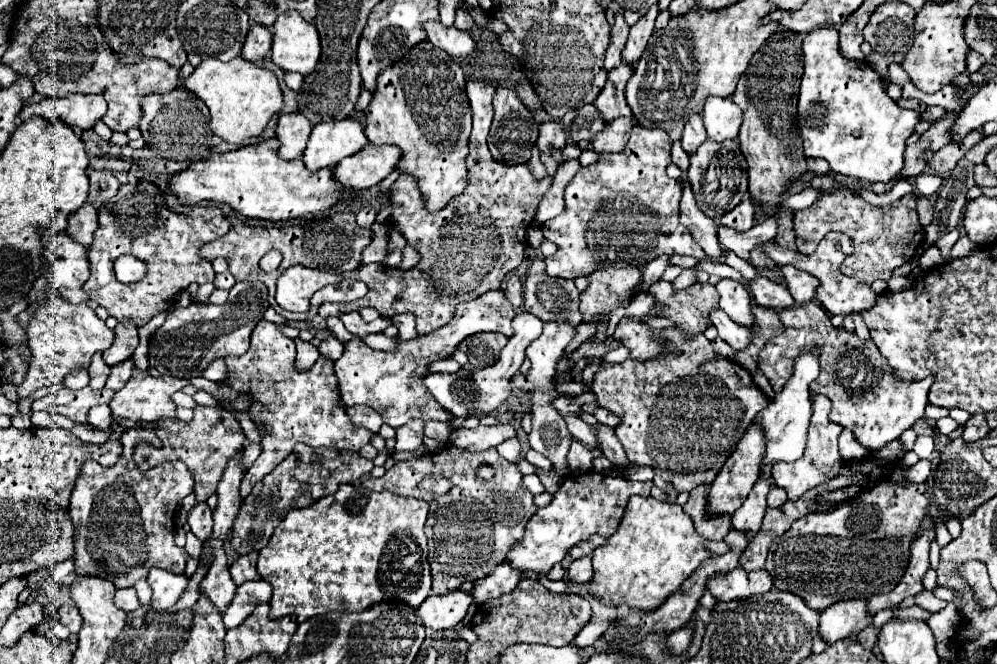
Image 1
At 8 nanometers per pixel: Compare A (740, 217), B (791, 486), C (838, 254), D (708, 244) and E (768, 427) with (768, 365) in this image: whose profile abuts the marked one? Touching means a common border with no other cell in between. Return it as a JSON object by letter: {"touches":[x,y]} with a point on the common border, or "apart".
{"A":"apart","B":{"touches":[830,408]},"C":{"touches":[822,307]},"D":"apart","E":{"touches":[793,370]}}

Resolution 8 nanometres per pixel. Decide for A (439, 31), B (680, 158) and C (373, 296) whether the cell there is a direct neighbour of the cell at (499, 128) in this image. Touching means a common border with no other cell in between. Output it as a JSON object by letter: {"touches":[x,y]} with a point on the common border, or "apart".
{"A":"apart","B":"apart","C":{"touches":[487,135]}}

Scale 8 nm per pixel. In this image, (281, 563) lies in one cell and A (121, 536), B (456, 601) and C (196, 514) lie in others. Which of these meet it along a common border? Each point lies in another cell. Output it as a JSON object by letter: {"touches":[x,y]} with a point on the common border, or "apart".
{"A":"apart","B":{"touches":[422,602]},"C":"apart"}

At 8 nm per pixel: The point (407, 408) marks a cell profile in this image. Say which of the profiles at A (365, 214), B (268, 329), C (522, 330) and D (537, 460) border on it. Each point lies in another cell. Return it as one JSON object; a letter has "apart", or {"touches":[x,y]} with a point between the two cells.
{"A":"apart","B":{"touches":[337,386]},"C":{"touches":[436,400]},"D":"apart"}

